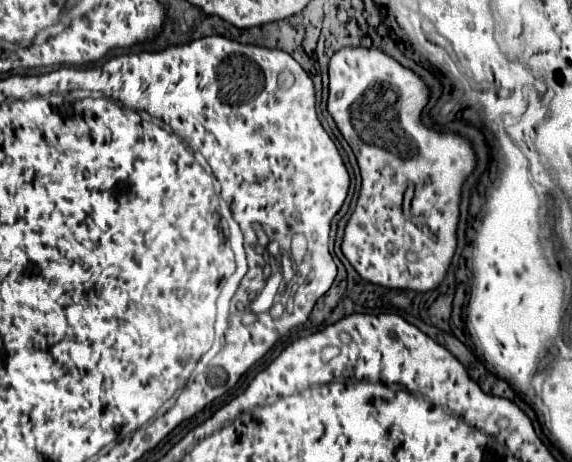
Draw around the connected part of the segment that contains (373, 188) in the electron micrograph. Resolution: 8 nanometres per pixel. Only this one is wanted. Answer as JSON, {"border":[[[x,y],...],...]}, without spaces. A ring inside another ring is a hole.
{"border":[[[343,48],[335,52],[329,62],[327,110],[347,144],[353,148],[363,180],[355,214],[345,230],[341,246],[343,254],[363,280],[387,288],[409,288],[417,292],[433,290],[447,274],[457,246],[455,230],[459,220],[461,184],[475,168],[475,154],[465,138],[451,132],[440,133],[421,124],[421,108],[429,98],[427,92],[429,88],[415,72],[403,68],[397,60],[375,48]],[[409,186],[413,188],[413,202],[409,206],[411,212],[403,210],[403,200]],[[407,250],[417,252],[419,260],[415,264],[405,260]]]}

